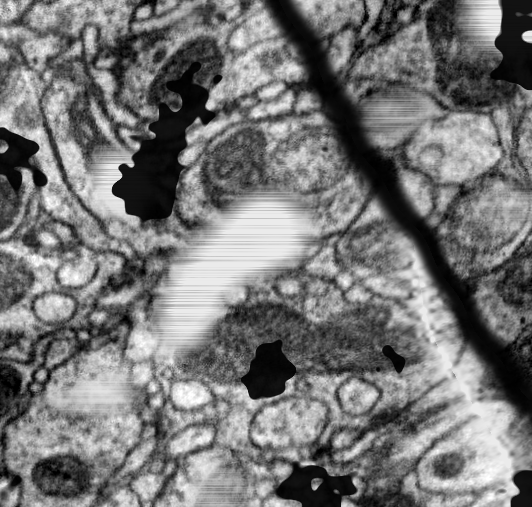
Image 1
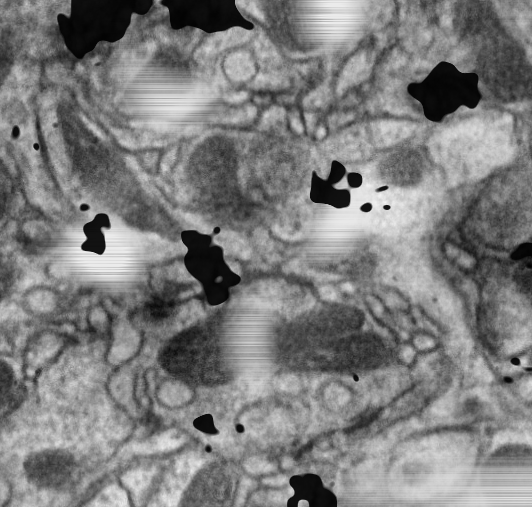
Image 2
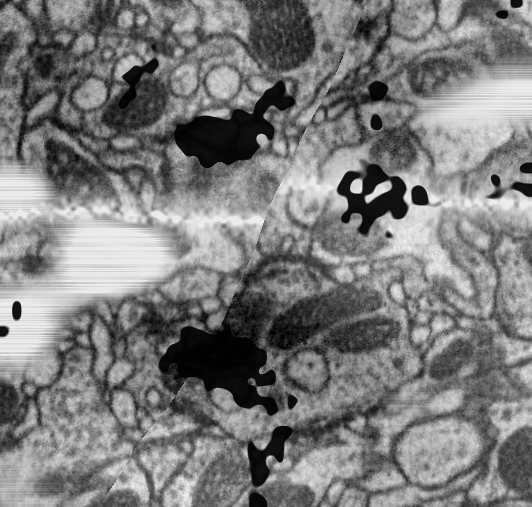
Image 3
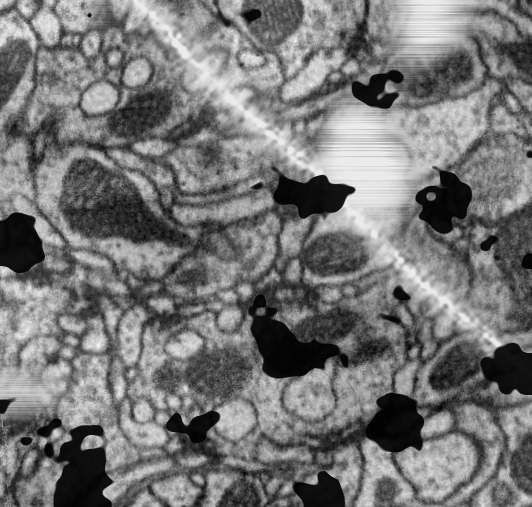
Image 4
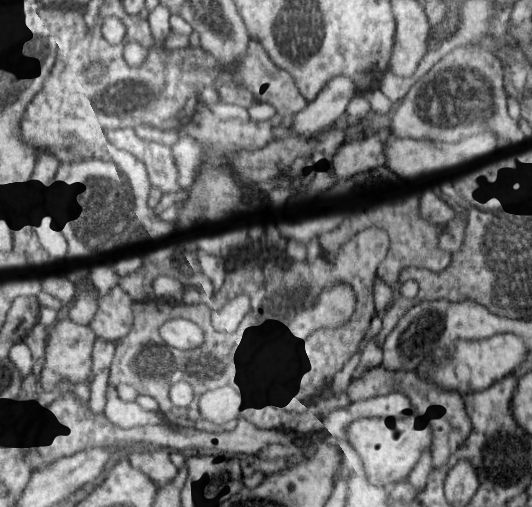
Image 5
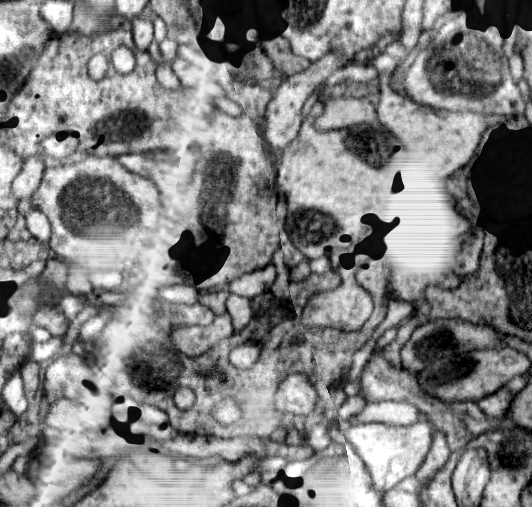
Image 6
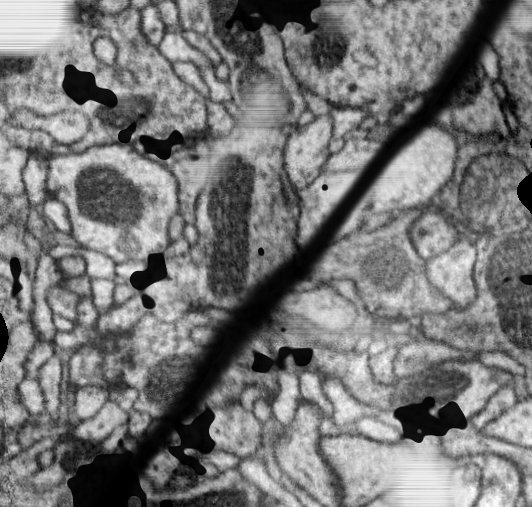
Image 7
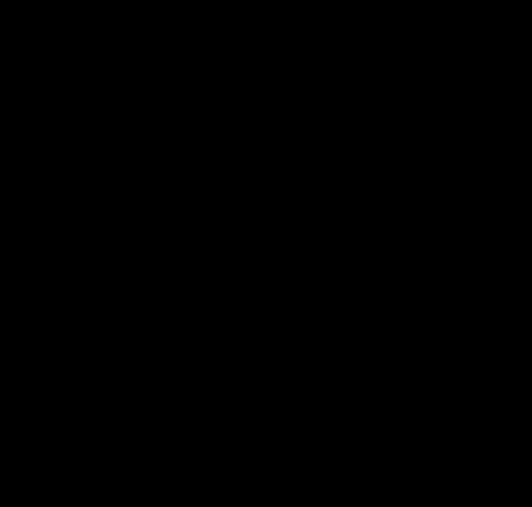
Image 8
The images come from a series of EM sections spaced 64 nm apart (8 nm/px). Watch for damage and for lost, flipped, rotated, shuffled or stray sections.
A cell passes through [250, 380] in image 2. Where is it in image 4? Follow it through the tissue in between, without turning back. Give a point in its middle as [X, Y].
[306, 331]

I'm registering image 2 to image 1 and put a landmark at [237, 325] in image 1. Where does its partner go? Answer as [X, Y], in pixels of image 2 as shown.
[217, 326]

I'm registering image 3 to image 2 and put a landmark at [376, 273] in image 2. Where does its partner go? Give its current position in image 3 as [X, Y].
[394, 255]

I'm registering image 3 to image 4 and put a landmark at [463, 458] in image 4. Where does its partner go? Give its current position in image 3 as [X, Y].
[455, 447]

